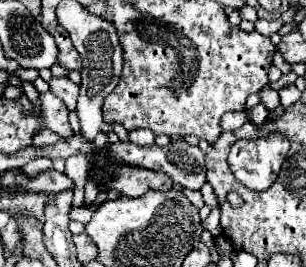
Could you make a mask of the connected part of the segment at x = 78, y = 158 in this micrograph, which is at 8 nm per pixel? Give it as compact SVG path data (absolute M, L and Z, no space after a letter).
M75 154L75 156L67 158L65 174L75 180L73 208L81 208L83 206L83 184L85 184L85 178L87 178L87 170L89 170L89 164L87 164L87 156L85 154Z

